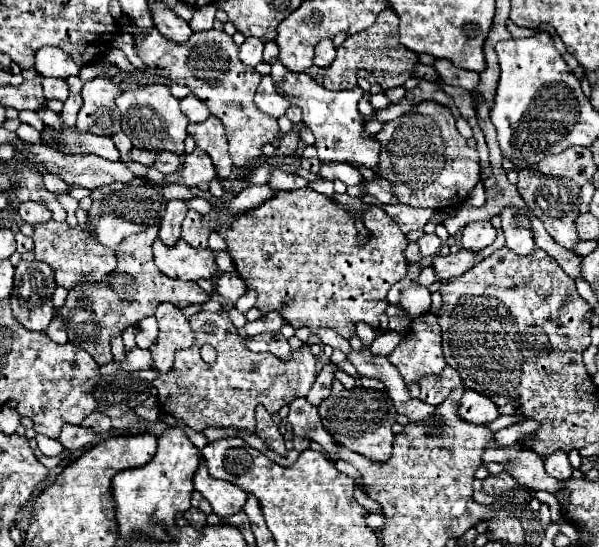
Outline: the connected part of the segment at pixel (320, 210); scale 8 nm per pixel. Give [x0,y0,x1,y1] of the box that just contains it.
[217,189,409,339]

